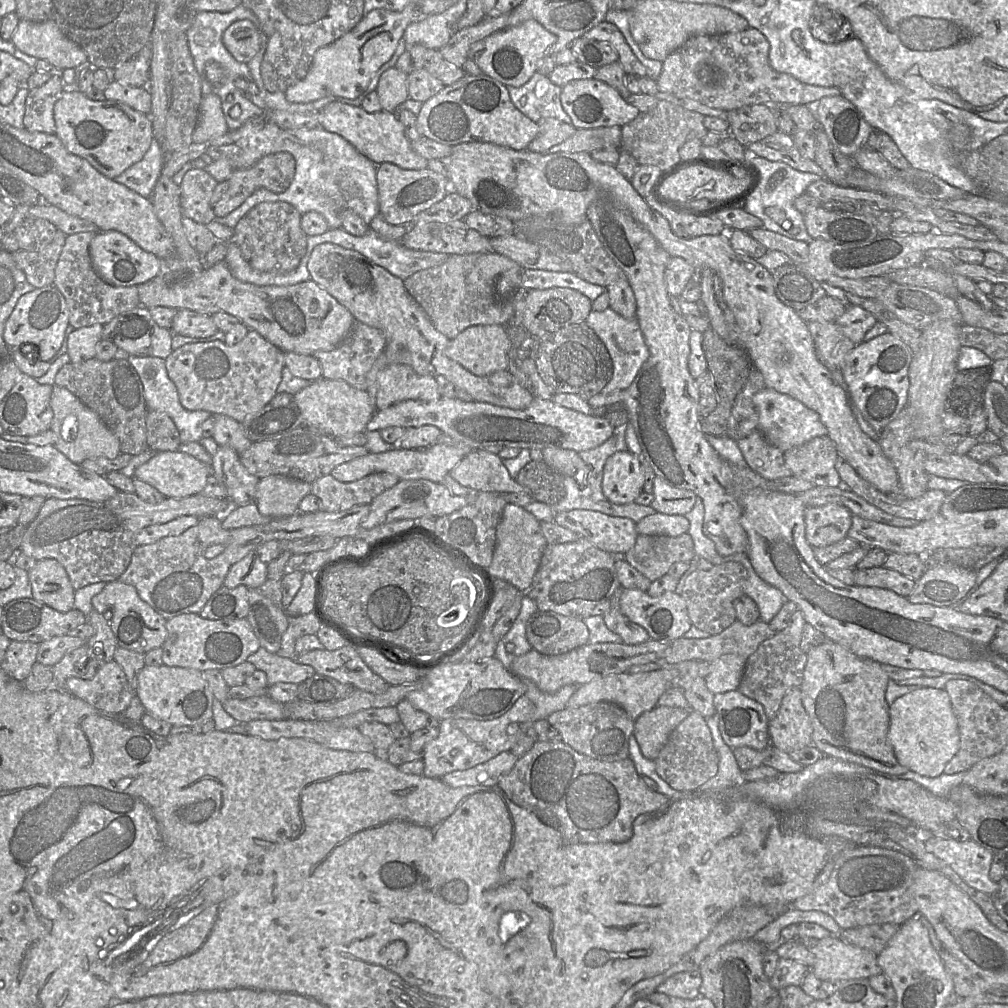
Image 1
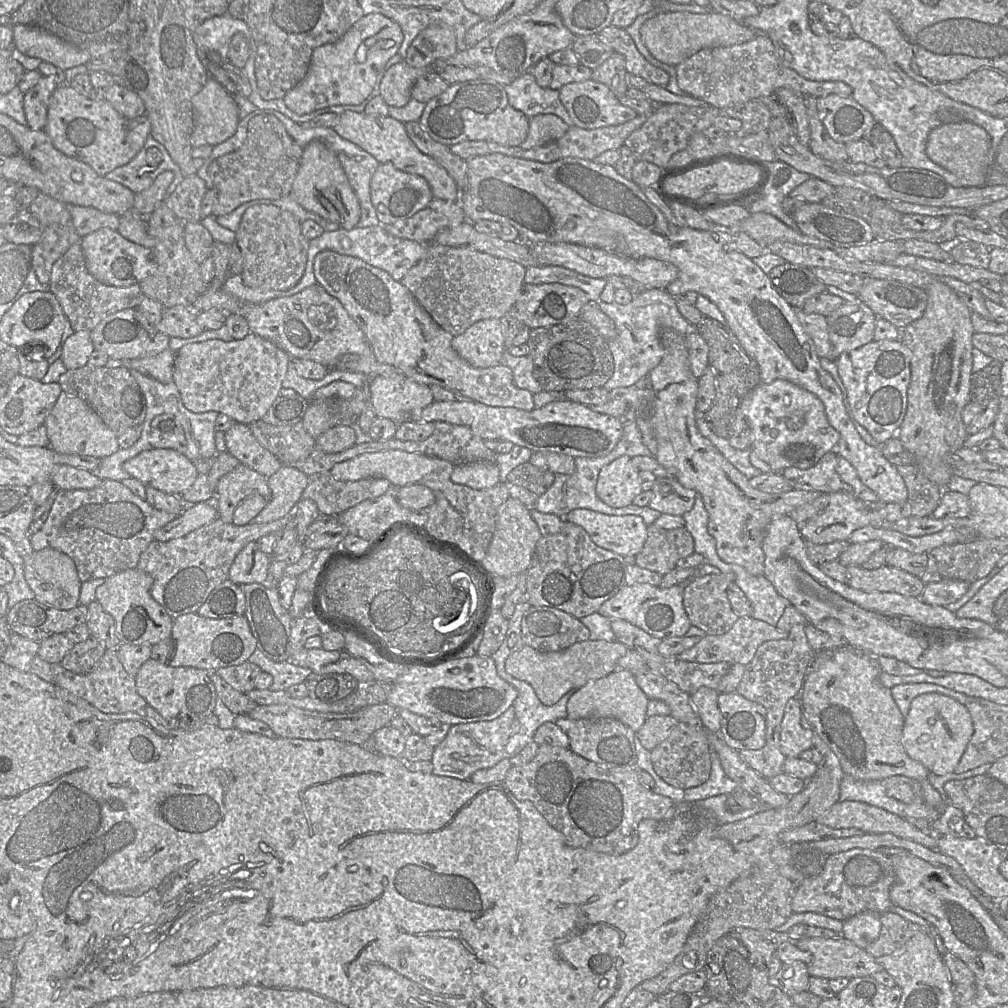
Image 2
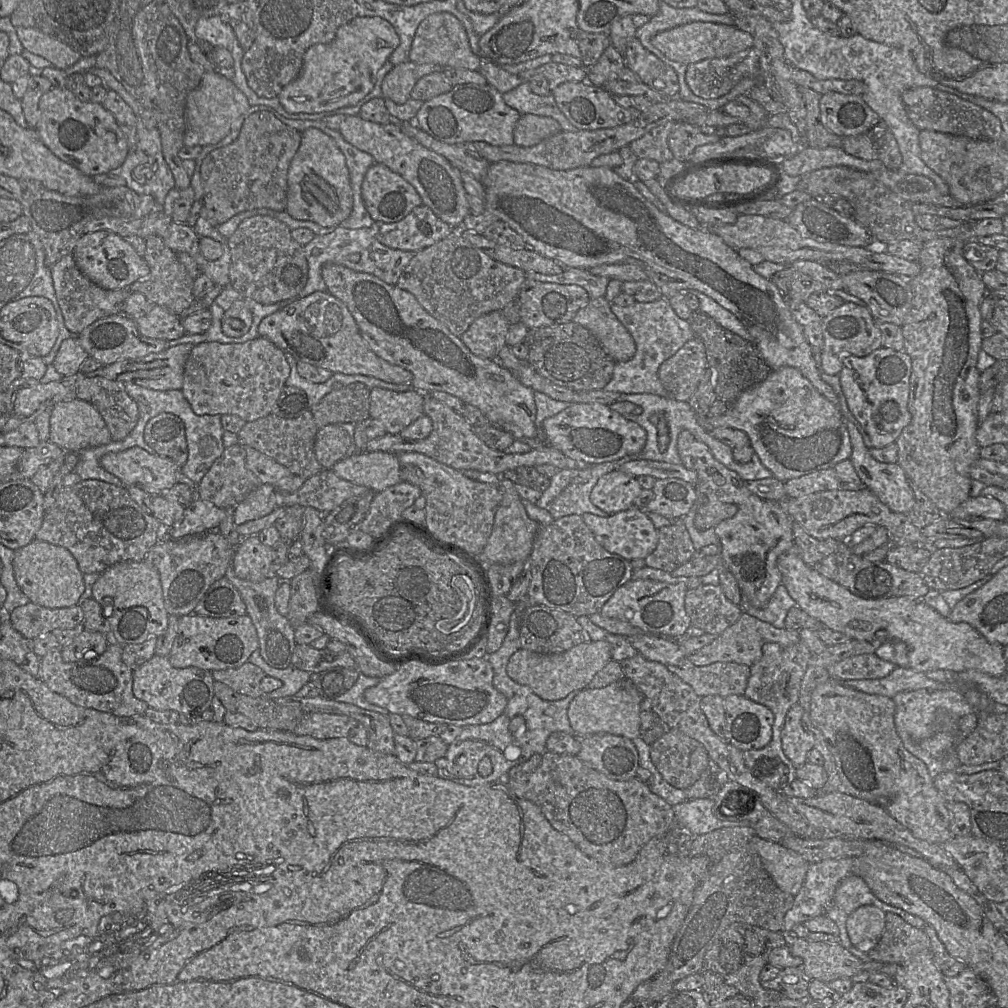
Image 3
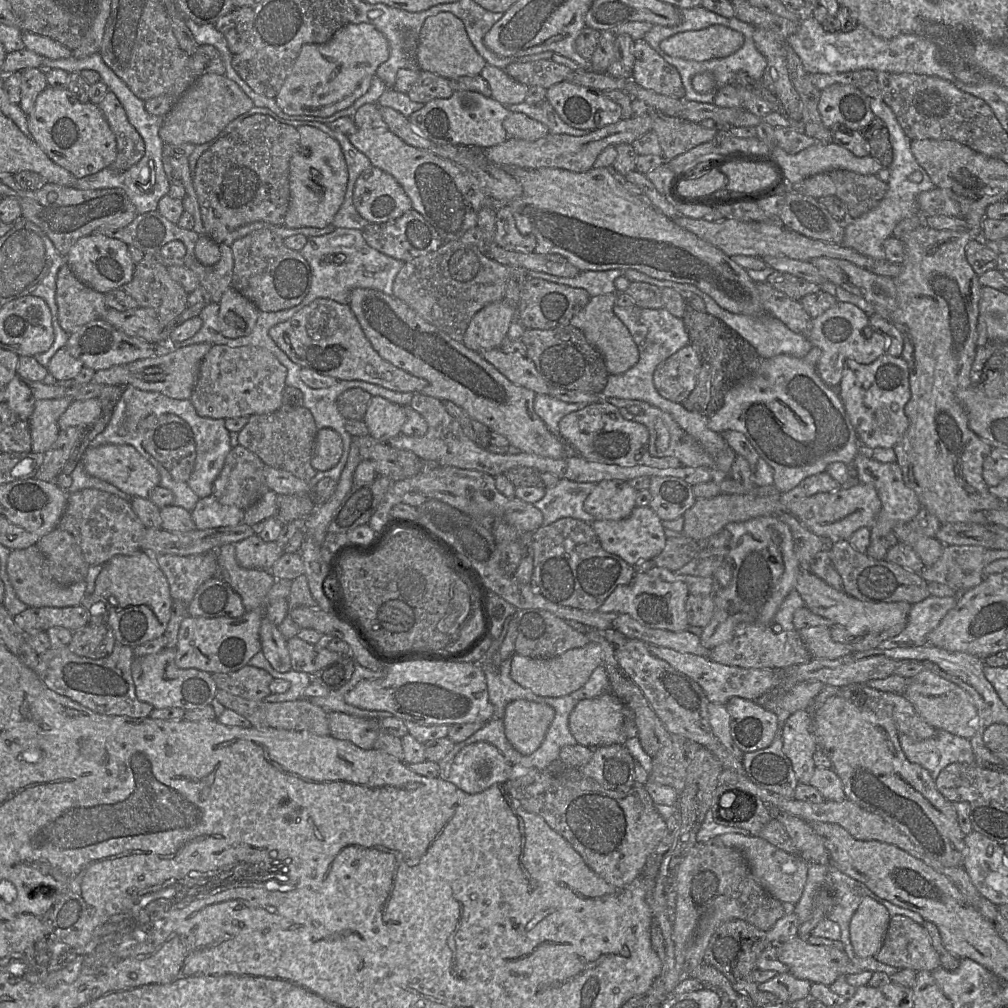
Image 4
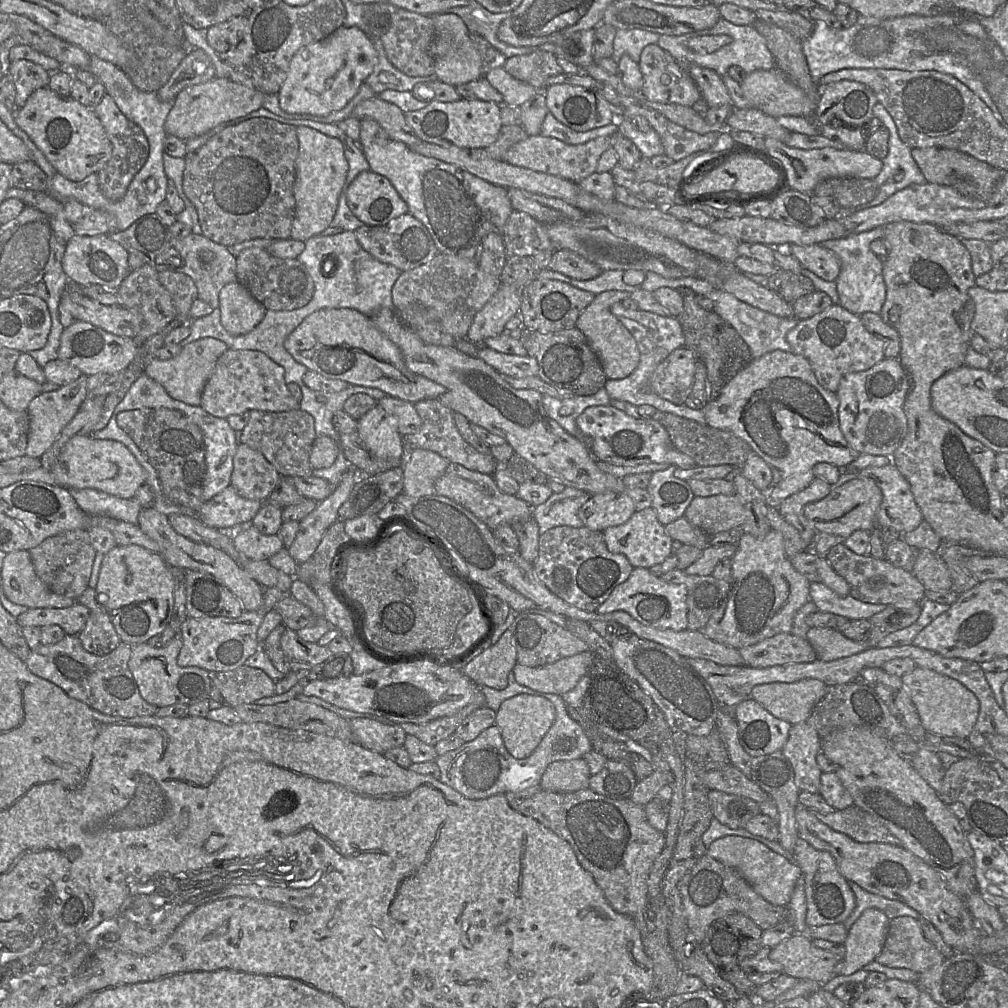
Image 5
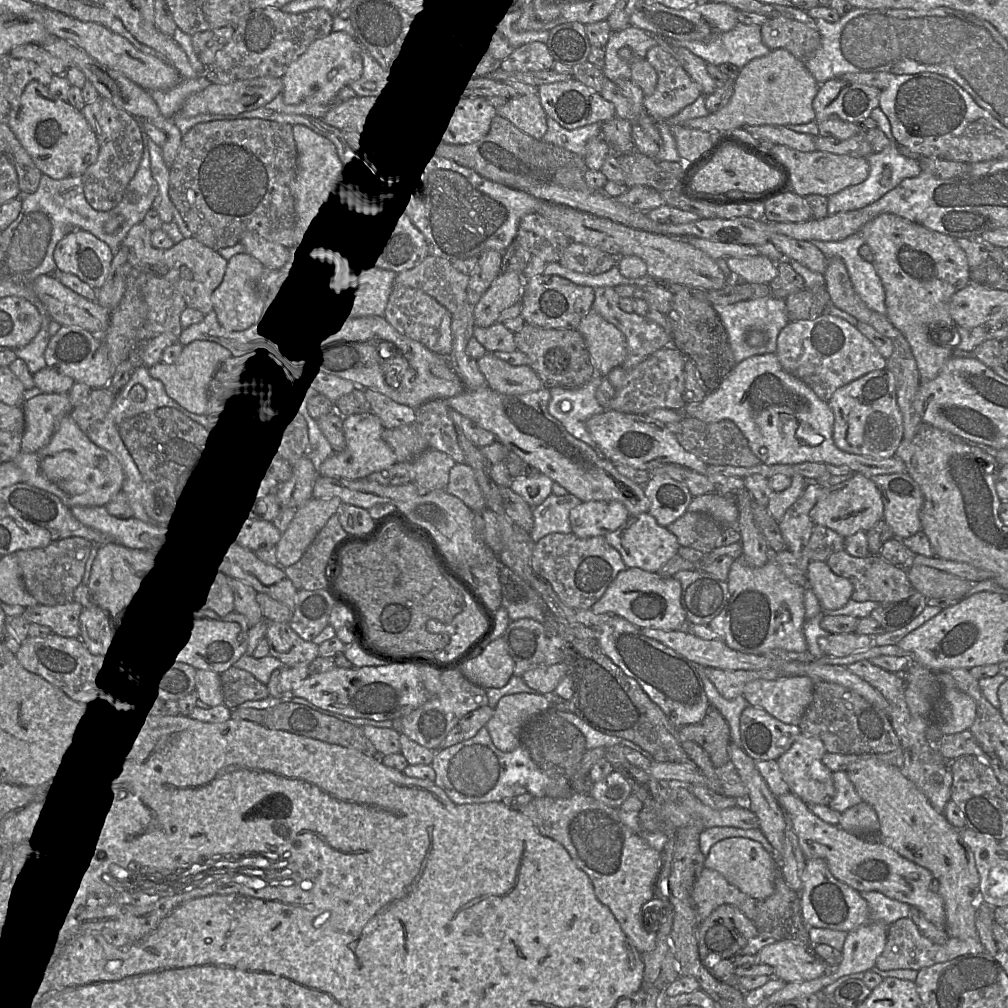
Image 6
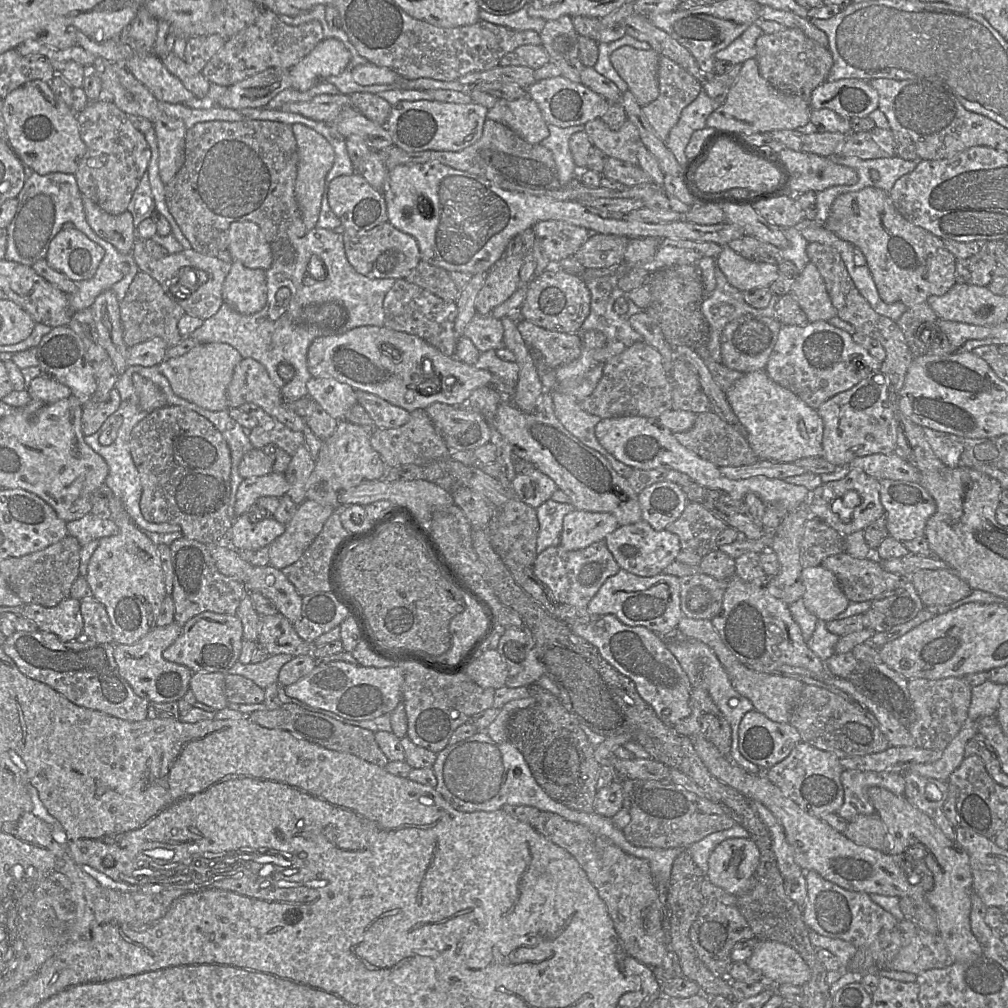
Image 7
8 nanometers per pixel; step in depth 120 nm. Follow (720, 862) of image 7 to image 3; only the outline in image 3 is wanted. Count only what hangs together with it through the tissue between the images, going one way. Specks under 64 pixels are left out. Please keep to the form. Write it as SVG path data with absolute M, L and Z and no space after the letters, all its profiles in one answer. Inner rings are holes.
M756 835L752 838L752 845L774 883L782 891L795 896L803 885L809 862L802 855L780 843Z

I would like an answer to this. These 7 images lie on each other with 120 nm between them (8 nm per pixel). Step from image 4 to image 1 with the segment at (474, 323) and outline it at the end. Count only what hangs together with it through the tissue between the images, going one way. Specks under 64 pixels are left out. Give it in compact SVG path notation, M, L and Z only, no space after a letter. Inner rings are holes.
M475 325L451 339L445 355L477 376L507 369L511 341L504 325Z

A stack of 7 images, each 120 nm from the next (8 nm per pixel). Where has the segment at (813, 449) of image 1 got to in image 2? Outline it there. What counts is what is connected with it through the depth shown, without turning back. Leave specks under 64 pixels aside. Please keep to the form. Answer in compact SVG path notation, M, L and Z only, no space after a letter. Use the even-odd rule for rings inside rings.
M829 451L810 468L787 467L781 473L791 483L793 489L822 493L837 492L841 490L842 484L836 471L837 457L835 451Z

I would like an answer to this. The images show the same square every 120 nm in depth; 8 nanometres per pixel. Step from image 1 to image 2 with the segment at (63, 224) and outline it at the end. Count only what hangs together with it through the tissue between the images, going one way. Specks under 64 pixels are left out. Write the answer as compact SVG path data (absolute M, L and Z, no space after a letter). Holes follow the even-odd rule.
M66 206L76 232L81 238L100 228L118 229L119 217L116 214L104 213L93 207Z

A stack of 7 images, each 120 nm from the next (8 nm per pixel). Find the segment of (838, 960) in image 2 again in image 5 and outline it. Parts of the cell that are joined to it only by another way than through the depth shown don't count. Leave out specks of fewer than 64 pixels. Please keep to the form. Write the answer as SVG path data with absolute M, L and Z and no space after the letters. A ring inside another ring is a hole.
M794 933L771 948L769 959L783 967L783 973L799 980L826 984L834 977L838 960L829 951L814 946L806 934Z

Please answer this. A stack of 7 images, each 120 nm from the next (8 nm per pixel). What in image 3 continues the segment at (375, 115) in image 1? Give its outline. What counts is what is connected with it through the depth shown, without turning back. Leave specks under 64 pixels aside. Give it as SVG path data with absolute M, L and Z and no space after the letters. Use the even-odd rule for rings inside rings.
M359 114L348 115L341 123L339 132L348 143L370 154L376 163L386 165L409 182L421 197L422 204L429 207L438 218L454 229L462 227L464 218L470 214L468 194L464 188L460 170L451 165L447 159L405 135L399 127L399 122L396 121L380 124L367 121Z

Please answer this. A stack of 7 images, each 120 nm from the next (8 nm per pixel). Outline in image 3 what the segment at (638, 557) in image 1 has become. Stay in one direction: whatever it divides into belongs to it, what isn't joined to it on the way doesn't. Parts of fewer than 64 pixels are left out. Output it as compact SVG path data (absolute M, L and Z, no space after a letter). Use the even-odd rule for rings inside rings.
M681 520L673 521L669 525L659 528L657 533L658 543L655 550L644 559L646 566L671 573L692 559L695 548L689 532Z

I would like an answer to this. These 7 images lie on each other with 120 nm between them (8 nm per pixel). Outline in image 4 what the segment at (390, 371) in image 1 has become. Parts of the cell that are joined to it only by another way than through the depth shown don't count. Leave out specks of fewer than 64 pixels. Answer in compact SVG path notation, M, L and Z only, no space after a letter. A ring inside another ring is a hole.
M372 396L364 422L369 429L369 435L387 443L401 434L402 426L406 422L405 409L381 396Z

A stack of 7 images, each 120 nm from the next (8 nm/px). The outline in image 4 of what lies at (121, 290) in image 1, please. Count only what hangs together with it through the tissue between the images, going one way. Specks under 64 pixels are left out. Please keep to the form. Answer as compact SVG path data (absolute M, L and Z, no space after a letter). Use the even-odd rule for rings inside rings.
M67 263L57 274L56 303L59 325L68 334L91 321L101 319L108 309L105 295L81 282Z

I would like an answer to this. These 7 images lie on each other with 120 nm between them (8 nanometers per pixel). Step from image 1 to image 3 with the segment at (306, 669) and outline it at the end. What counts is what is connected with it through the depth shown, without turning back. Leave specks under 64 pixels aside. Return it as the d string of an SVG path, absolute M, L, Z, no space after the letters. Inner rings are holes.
M255 650L248 661L260 667L268 676L282 681L282 686L266 696L269 699L278 699L287 696L297 695L298 691L309 682L311 673L300 670L293 665L284 669L274 668L266 663L260 654L260 650Z

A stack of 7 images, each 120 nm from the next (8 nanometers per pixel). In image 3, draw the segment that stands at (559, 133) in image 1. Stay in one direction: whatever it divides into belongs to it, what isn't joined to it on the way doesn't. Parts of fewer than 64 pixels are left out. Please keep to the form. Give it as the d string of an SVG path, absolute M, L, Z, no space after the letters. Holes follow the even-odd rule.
M523 114L514 129L514 144L531 147L561 131L560 124L551 117Z

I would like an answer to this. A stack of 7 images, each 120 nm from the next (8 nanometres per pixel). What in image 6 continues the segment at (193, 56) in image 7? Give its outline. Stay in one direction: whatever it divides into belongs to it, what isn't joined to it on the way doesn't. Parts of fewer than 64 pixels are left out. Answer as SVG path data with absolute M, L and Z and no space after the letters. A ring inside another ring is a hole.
M227 26L194 34L192 45L201 63L206 67L214 63L217 53L230 42L234 32L235 27Z

